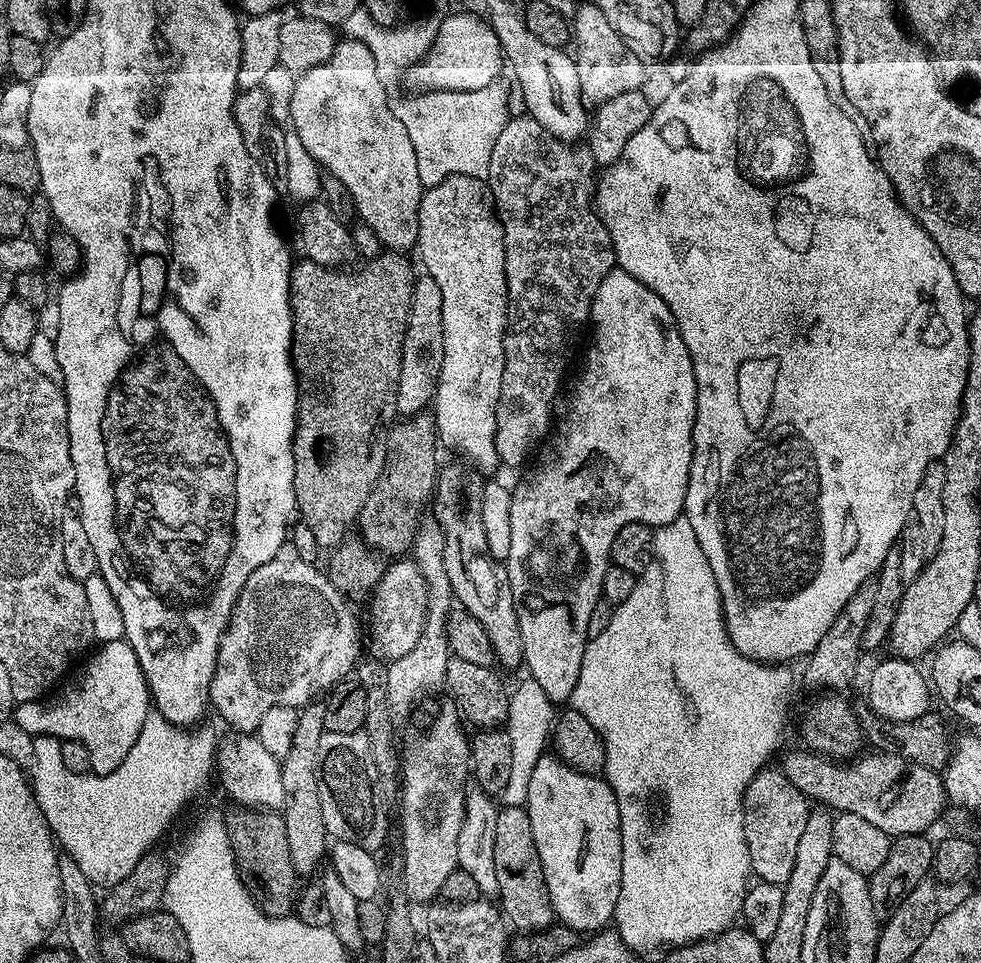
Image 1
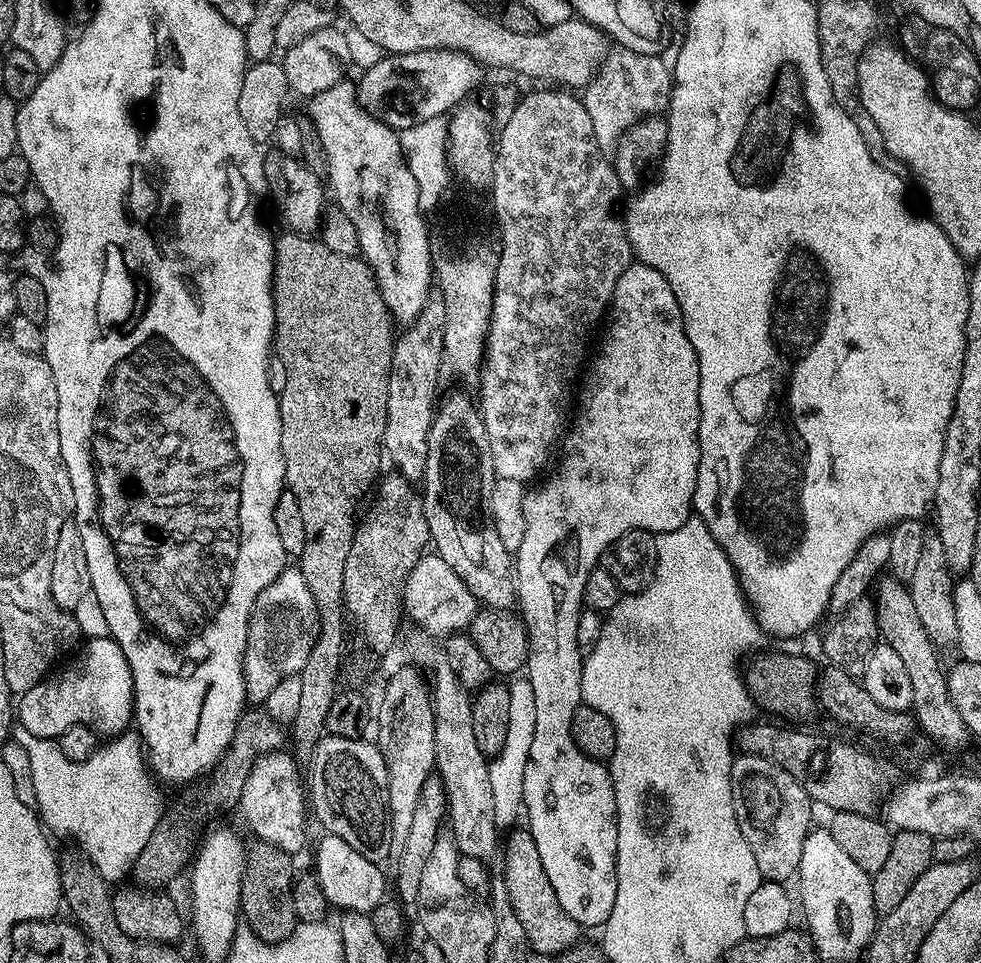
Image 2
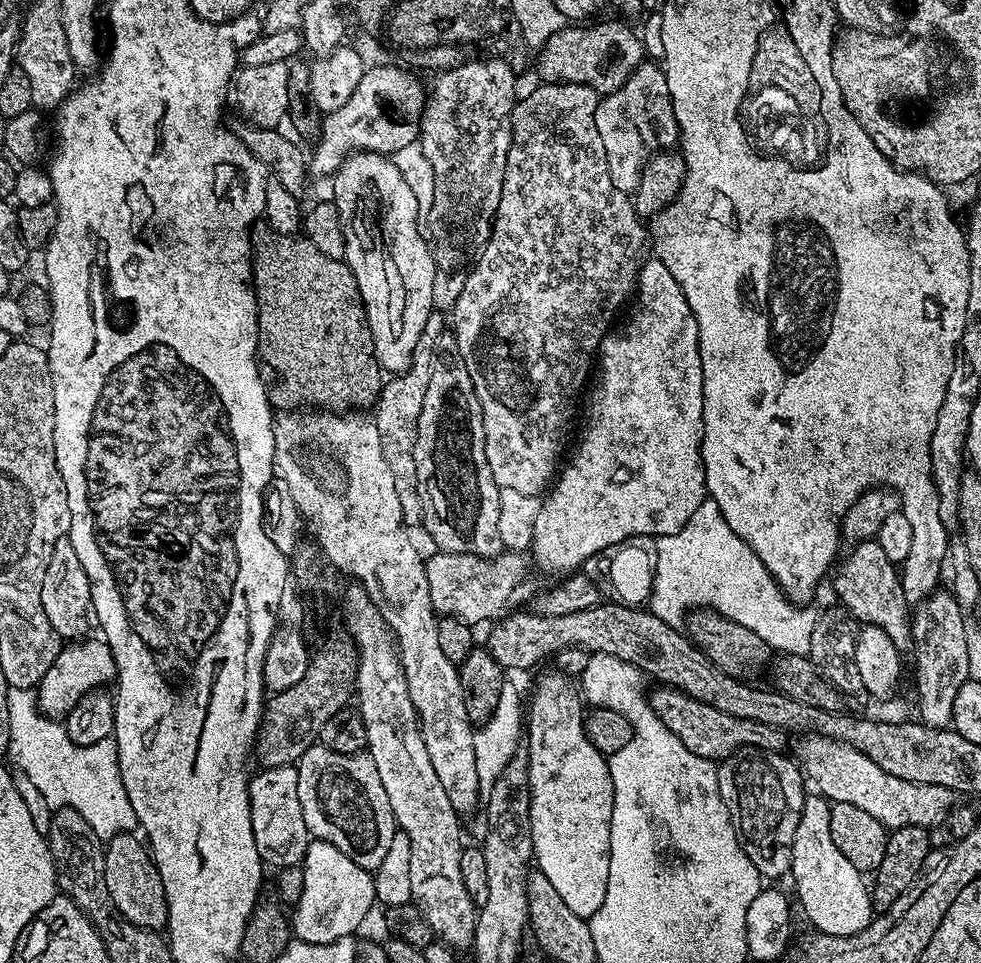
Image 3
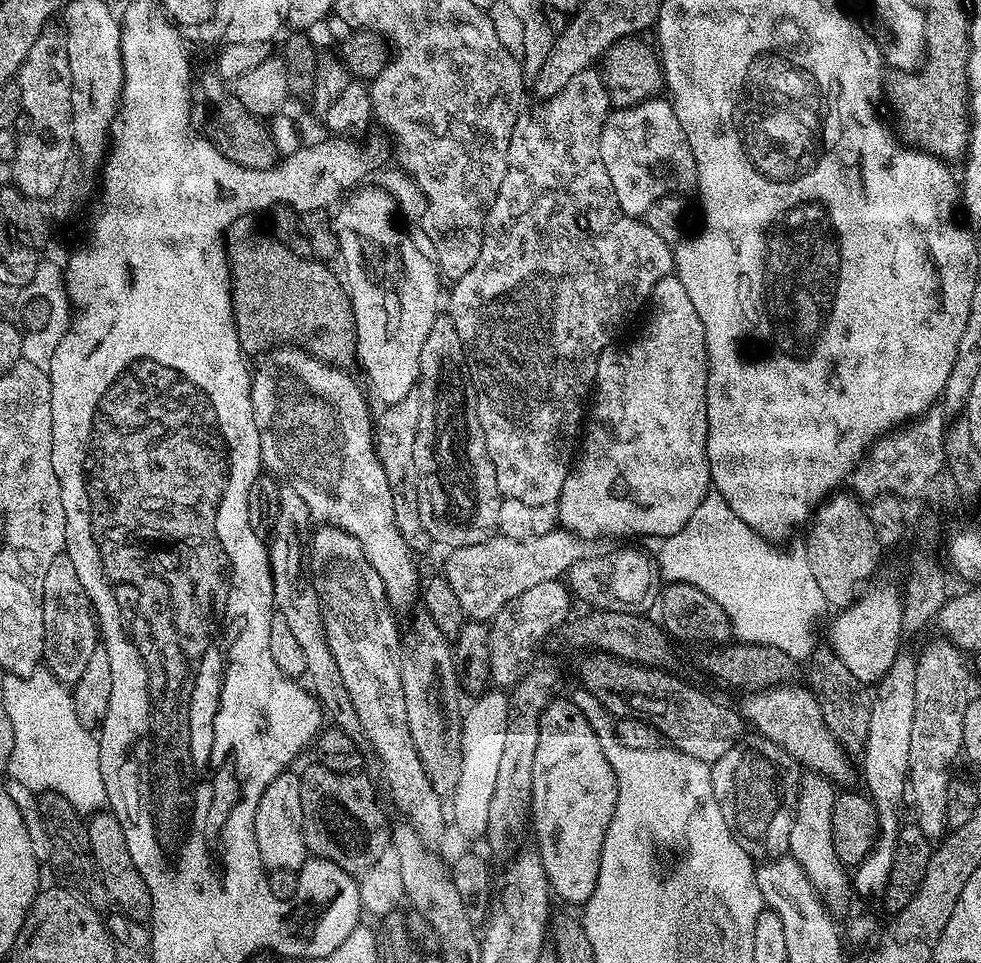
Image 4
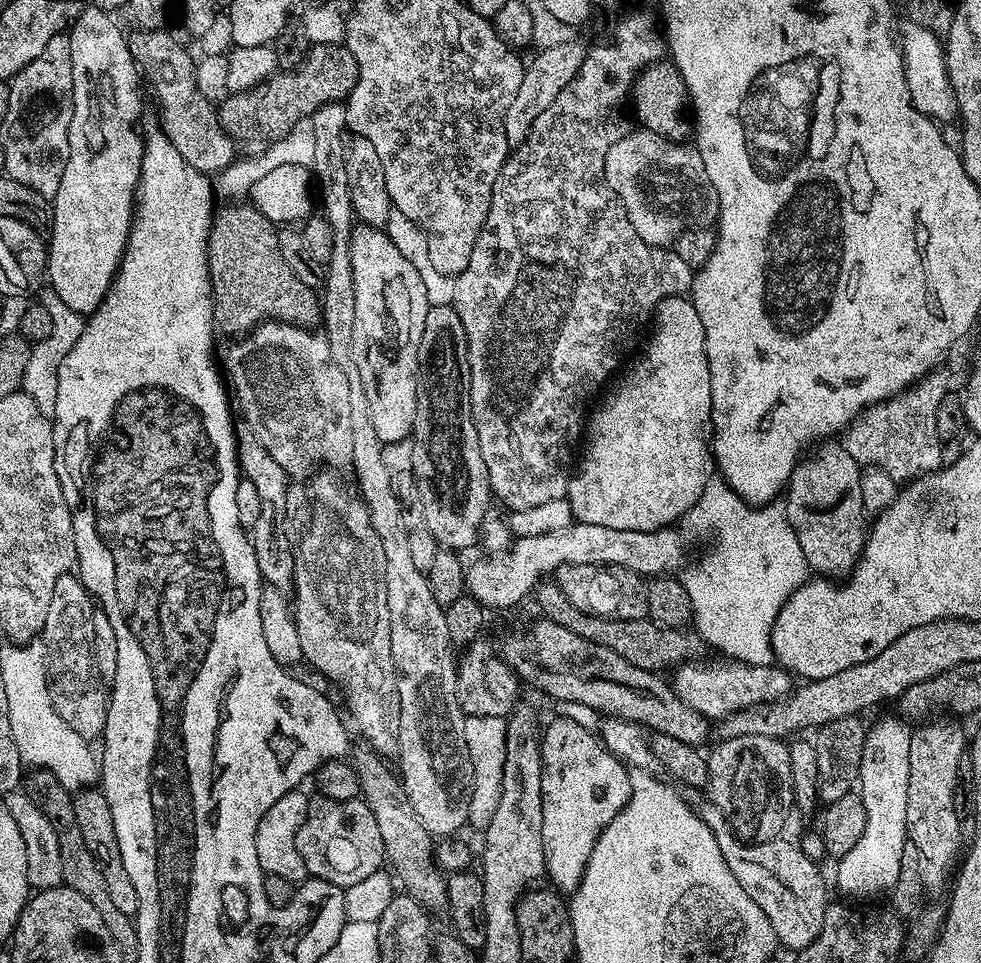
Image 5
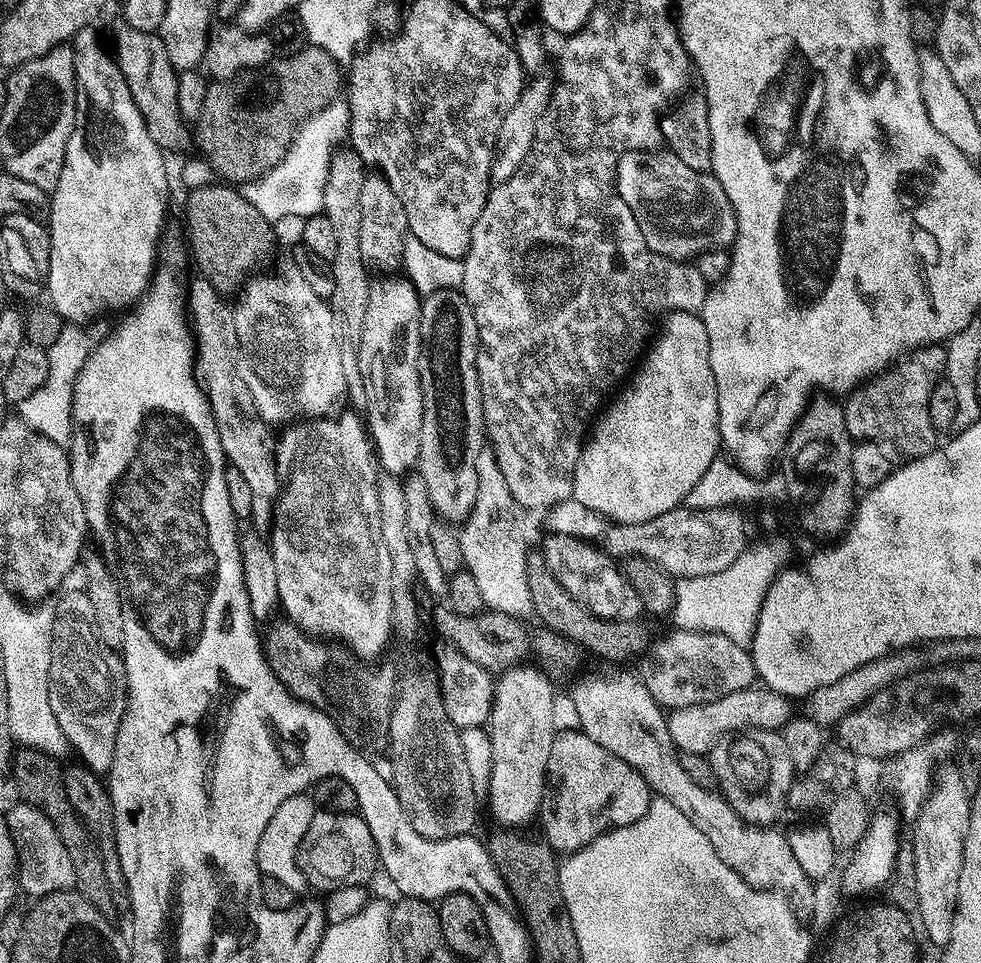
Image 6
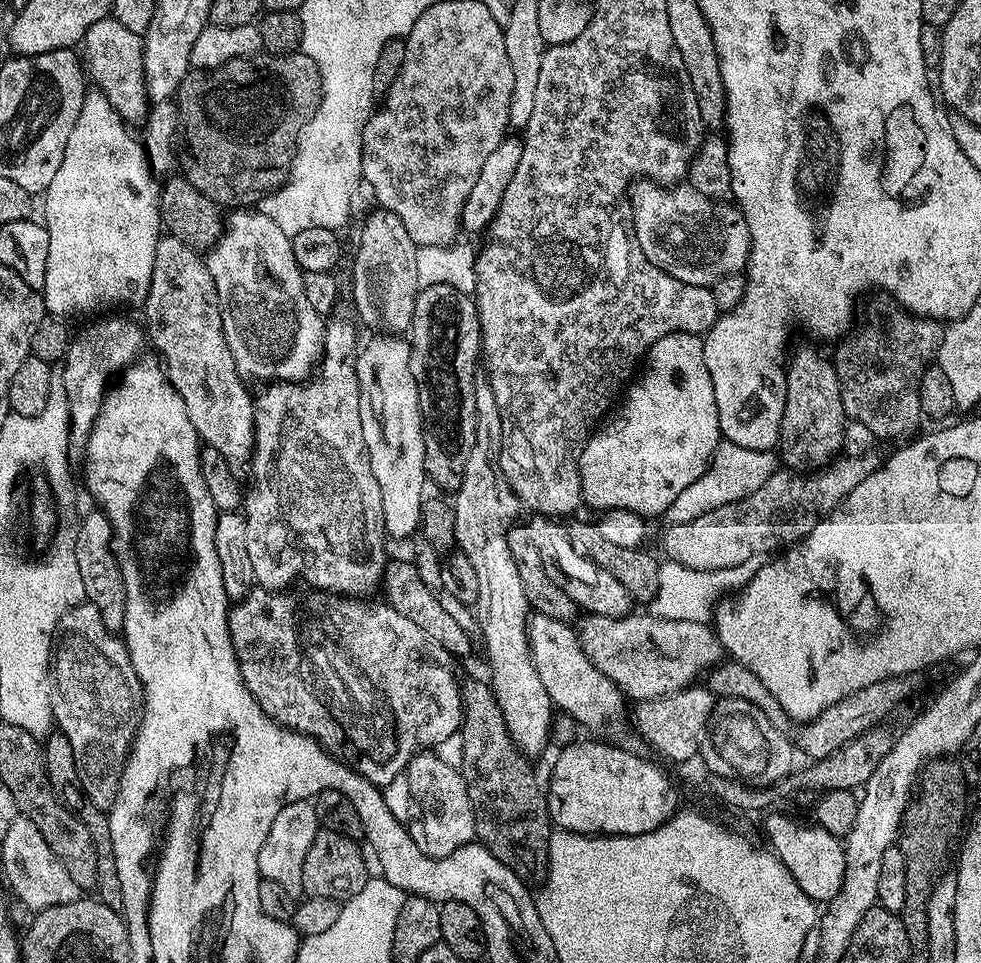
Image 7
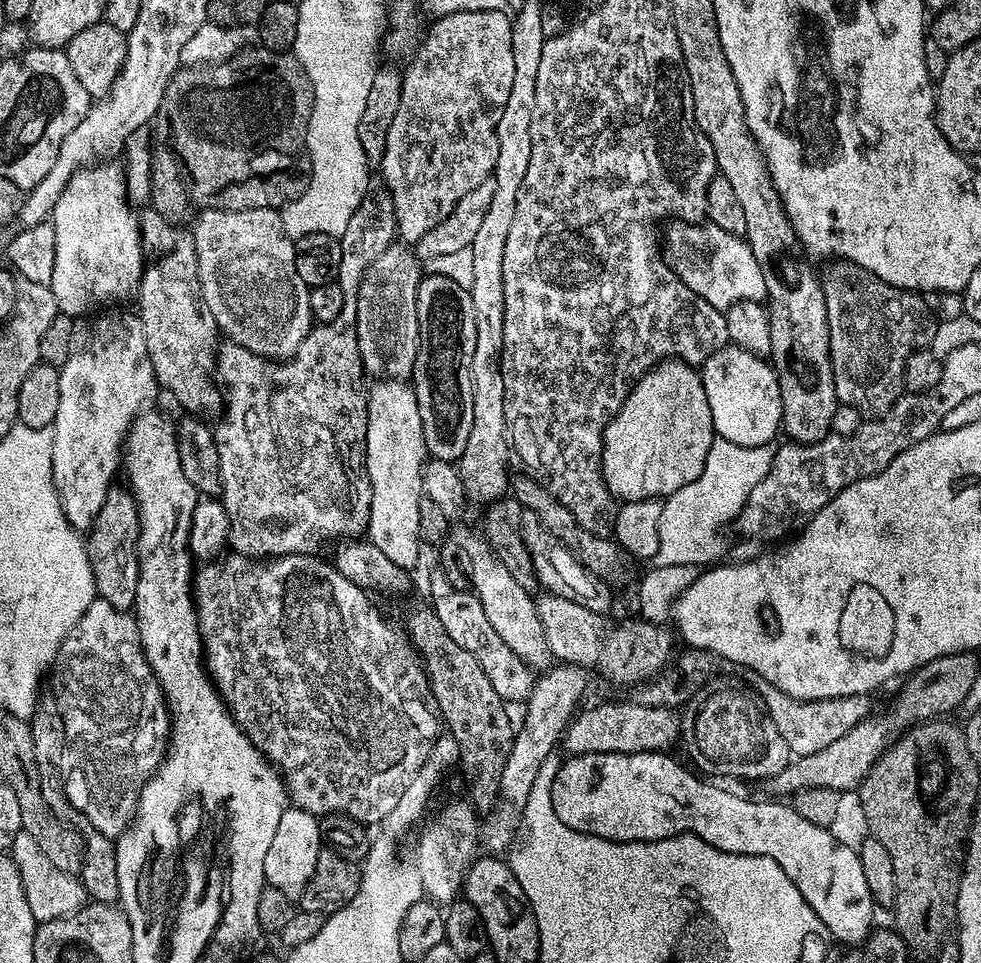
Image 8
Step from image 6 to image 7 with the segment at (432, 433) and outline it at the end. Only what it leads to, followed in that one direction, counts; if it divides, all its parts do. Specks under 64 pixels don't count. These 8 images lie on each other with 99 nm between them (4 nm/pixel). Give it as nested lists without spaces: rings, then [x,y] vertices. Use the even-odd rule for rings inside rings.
[[[450,285],[421,288],[416,293],[416,305],[410,329],[412,357],[410,370],[418,386],[418,402],[424,423],[424,471],[427,479],[449,490],[455,489],[460,475],[466,470],[466,458],[474,446],[474,386],[478,379],[478,361],[482,356],[480,342],[480,319],[476,302],[471,295],[460,293]]]

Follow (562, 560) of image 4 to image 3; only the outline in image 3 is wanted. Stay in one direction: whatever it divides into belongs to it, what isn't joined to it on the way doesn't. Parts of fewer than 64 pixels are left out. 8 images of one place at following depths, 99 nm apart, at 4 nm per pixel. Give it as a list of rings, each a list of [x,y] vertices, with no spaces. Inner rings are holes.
[[[439,550],[433,553],[424,562],[432,610],[441,617],[455,616],[469,626],[477,626],[483,620],[495,621],[505,611],[503,608],[507,606],[512,591],[524,576],[525,557],[518,552],[505,550],[499,556],[488,559],[474,554],[450,554]]]

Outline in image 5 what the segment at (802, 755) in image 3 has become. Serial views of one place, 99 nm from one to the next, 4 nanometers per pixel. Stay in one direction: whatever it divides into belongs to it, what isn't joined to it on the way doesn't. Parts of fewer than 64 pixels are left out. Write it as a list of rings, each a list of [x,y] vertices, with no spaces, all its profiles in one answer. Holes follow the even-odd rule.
[[[731,658],[718,659],[722,660],[712,660],[709,664],[704,664],[705,662],[682,664],[674,672],[677,696],[682,702],[686,702],[694,710],[708,717],[709,721],[718,722],[729,712],[741,712],[759,704],[771,704],[774,700],[783,700],[793,691],[793,677],[779,666],[772,664],[754,666]]]

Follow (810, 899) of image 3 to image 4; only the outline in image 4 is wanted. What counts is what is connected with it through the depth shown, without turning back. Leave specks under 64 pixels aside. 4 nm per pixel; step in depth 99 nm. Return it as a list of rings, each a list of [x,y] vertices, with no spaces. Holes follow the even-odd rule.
[[[805,771],[800,777],[800,789],[796,795],[796,817],[792,819],[788,843],[788,852],[792,859],[798,862],[798,866],[802,866],[802,870],[806,870],[806,878],[810,878],[824,907],[832,914],[846,911],[848,899],[854,896],[849,873],[834,854],[832,819],[837,795],[837,785],[832,781],[816,772]]]

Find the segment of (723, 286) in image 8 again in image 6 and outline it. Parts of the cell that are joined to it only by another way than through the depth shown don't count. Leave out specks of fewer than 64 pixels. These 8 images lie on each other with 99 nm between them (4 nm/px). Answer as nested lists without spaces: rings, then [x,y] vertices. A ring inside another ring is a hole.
[[[625,150],[616,162],[616,192],[630,206],[646,246],[668,260],[692,262],[703,252],[731,249],[736,241],[736,215],[716,177],[690,170],[667,150]]]

